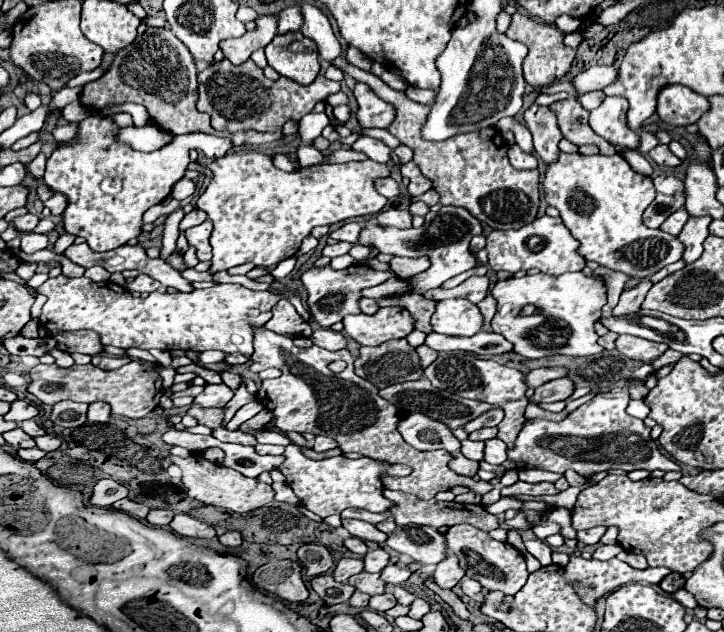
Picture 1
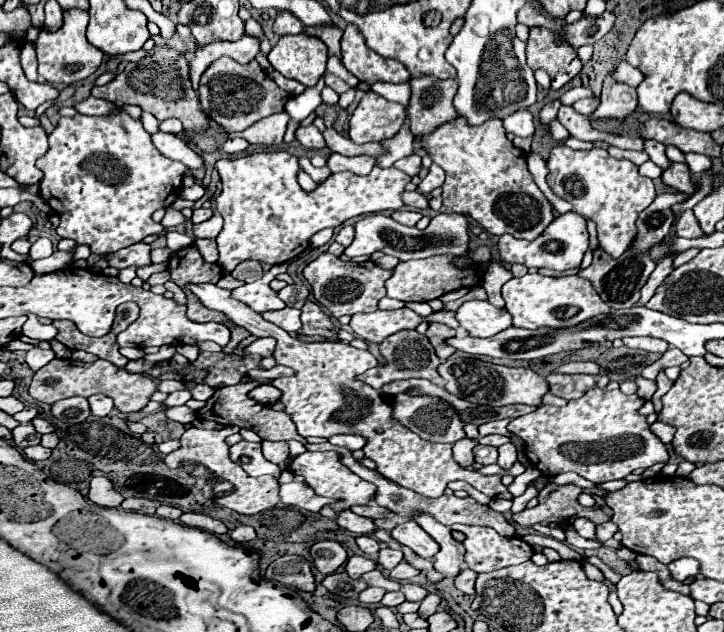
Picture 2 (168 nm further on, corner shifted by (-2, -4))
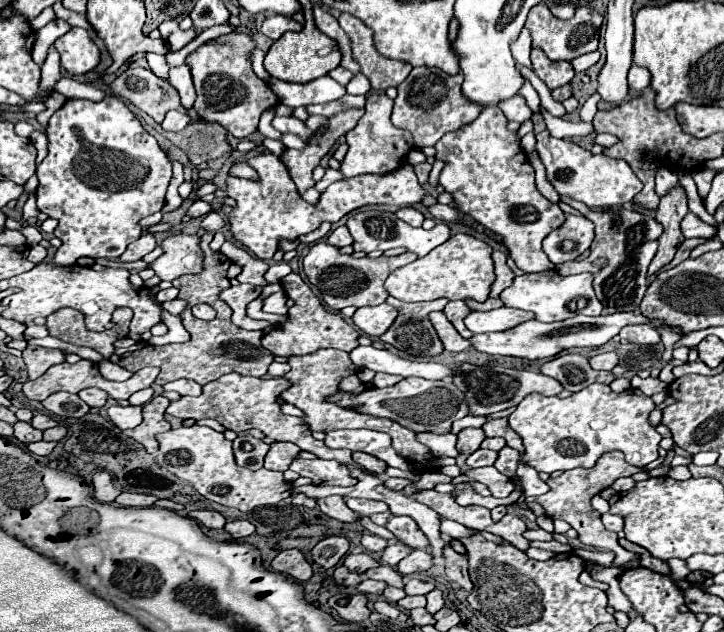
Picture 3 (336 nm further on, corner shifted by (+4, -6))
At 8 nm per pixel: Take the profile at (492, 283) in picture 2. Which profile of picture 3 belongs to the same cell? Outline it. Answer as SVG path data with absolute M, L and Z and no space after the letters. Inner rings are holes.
M495 250L495 252L493 252L493 262L495 262L495 276L497 276L497 280L495 280L495 286L491 288L491 296L497 298L507 286L513 284L515 274L513 274L513 270L507 266L507 254L505 254L505 252Z

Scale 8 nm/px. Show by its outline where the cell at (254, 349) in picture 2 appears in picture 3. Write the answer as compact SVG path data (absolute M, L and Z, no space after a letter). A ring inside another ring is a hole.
M291 272L289 276L285 276L281 280L281 286L285 290L285 294L295 302L289 308L287 314L287 326L277 326L273 328L269 334L263 336L263 346L267 350L271 350L275 356L303 356L303 354L311 354L315 350L321 348L335 348L335 350L343 350L343 352L351 352L353 348L359 346L359 336L361 332L357 328L353 328L351 324L347 324L343 320L341 314L337 312L329 312L323 308L321 300L313 294L313 290L301 280L299 274Z

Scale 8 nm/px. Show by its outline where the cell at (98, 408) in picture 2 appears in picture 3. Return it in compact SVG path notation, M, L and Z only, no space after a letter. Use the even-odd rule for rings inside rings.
M83 388L79 392L79 398L85 400L91 408L103 408L107 402L107 392L103 392L99 388Z

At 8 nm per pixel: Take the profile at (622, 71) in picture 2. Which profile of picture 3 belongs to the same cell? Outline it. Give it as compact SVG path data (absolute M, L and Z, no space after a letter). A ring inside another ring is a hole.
M633 64L631 70L629 70L629 88L641 92L641 90L645 90L649 84L651 84L651 74L649 74L649 70Z

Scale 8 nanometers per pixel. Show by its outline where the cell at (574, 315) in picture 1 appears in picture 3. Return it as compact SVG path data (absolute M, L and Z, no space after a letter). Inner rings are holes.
M549 270L541 274L523 274L523 276L517 276L515 282L501 292L501 300L505 306L533 312L535 318L541 322L567 320L577 314L599 316L603 310L603 304L599 304L591 282L593 282L593 276L587 272L575 274L575 276L561 276L557 270Z

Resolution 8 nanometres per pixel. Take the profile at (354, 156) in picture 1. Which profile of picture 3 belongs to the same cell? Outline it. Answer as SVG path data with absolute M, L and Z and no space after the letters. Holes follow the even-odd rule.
M385 92L371 94L367 98L365 114L359 120L359 124L347 134L347 146L349 152L345 160L341 162L341 172L351 178L351 176L361 176L361 174L387 174L397 170L399 166L405 164L405 156L415 150L413 136L409 132L403 132L393 126L391 122L391 110L393 110L393 100Z

